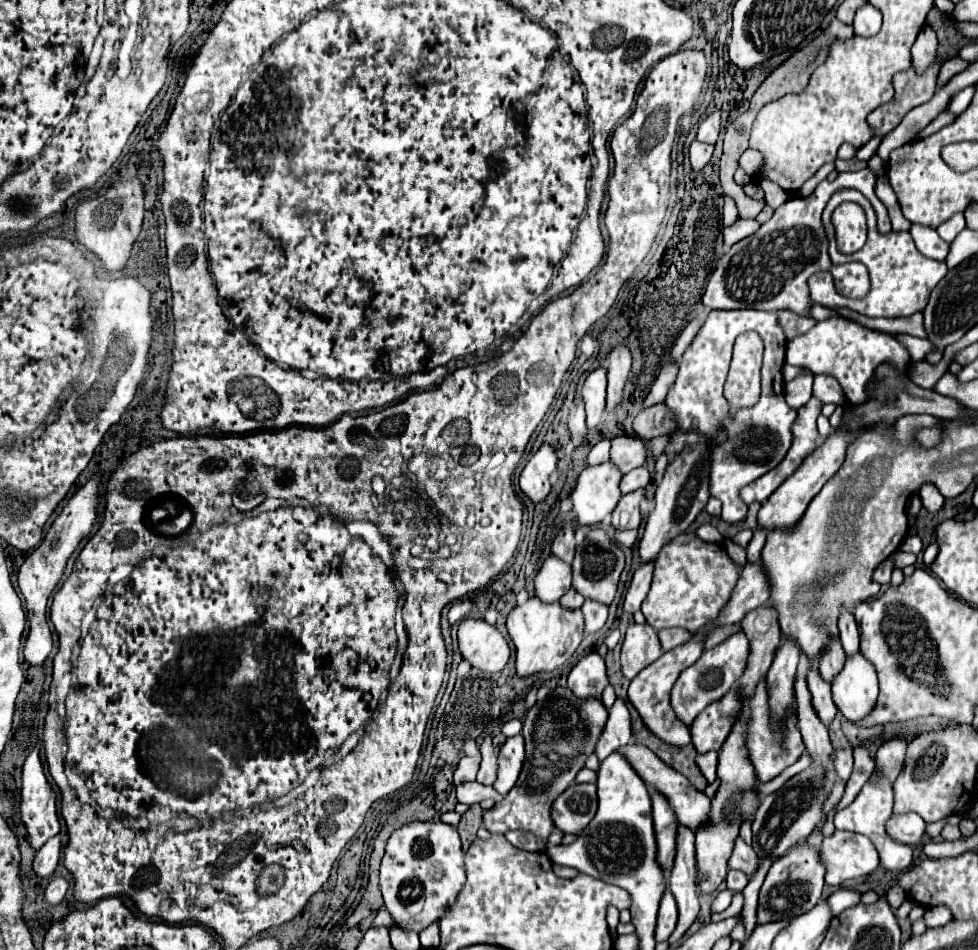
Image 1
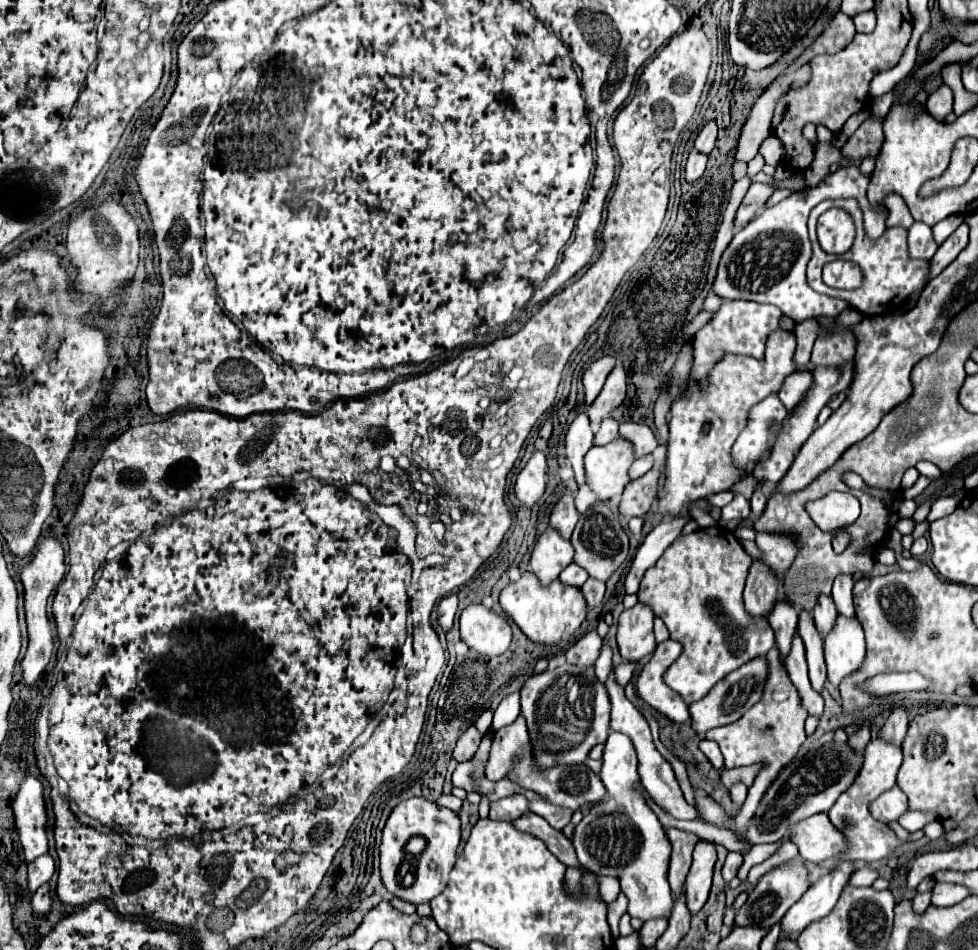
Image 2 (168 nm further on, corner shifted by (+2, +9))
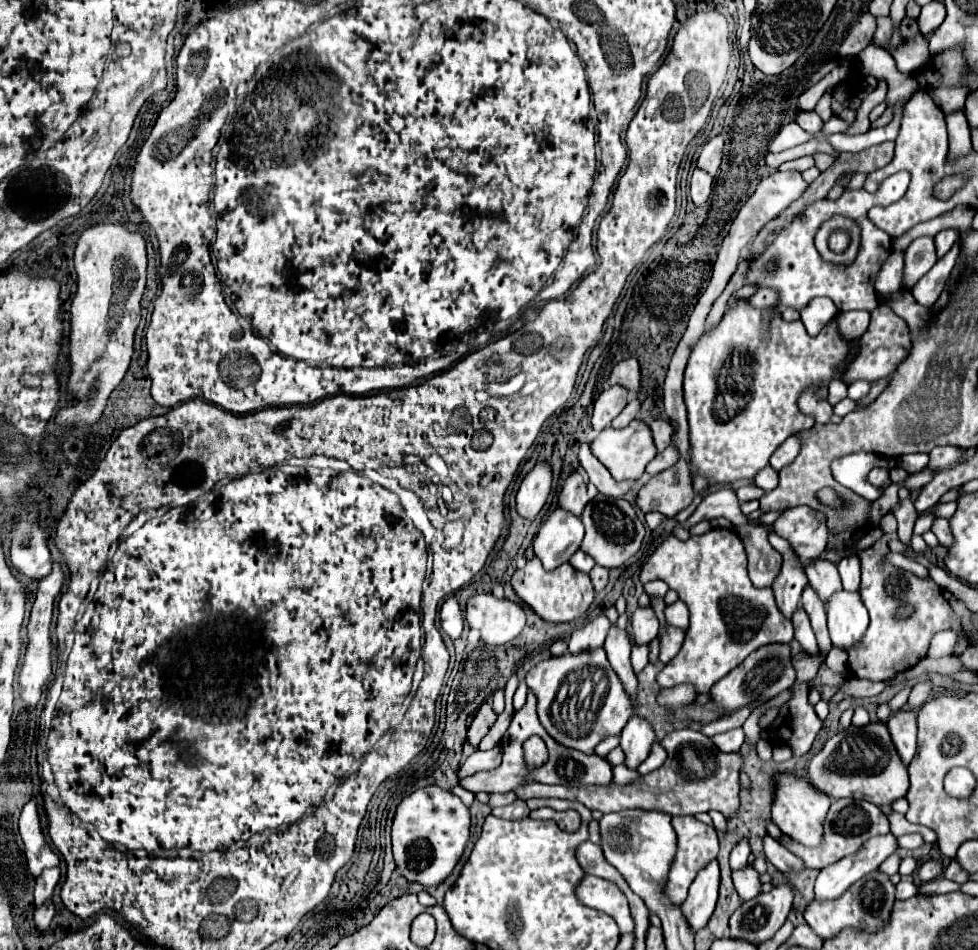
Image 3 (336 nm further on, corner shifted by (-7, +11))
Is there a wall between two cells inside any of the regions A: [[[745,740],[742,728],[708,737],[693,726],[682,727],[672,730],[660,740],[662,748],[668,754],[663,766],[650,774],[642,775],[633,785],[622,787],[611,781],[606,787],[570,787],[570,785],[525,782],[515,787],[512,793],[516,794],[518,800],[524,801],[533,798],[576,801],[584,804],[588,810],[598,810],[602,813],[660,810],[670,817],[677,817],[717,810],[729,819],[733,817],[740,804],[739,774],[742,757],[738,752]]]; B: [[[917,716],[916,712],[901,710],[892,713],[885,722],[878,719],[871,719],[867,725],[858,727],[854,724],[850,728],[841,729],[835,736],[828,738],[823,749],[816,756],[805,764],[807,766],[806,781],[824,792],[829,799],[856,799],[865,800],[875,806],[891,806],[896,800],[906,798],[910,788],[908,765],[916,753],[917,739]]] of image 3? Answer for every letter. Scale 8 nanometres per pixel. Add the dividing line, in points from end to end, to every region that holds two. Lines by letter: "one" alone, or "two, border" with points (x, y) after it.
A: two, border (711, 737), (711, 741), (721, 751), (737, 753)
B: two, border (886, 723), (890, 740), (897, 755), (907, 767)

